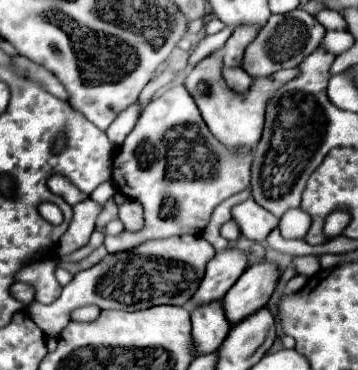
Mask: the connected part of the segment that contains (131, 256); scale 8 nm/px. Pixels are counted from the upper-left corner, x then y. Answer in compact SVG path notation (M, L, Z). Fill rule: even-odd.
M199 234L147 240L145 244L139 244L129 252L107 254L95 266L77 272L53 304L43 306L39 302L33 302L27 308L27 312L47 336L59 336L59 332L69 322L71 310L87 304L97 304L101 310L105 308L143 310L157 304L183 306L199 288L199 282L205 276L205 266L213 256L215 256L213 246Z

